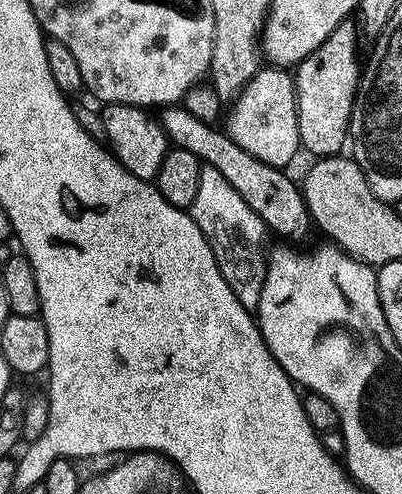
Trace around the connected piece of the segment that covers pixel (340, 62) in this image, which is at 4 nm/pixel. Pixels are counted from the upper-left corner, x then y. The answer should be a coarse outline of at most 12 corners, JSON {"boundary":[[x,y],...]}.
{"boundary":[[356,21],[295,67],[301,145],[342,153],[361,82]]}

